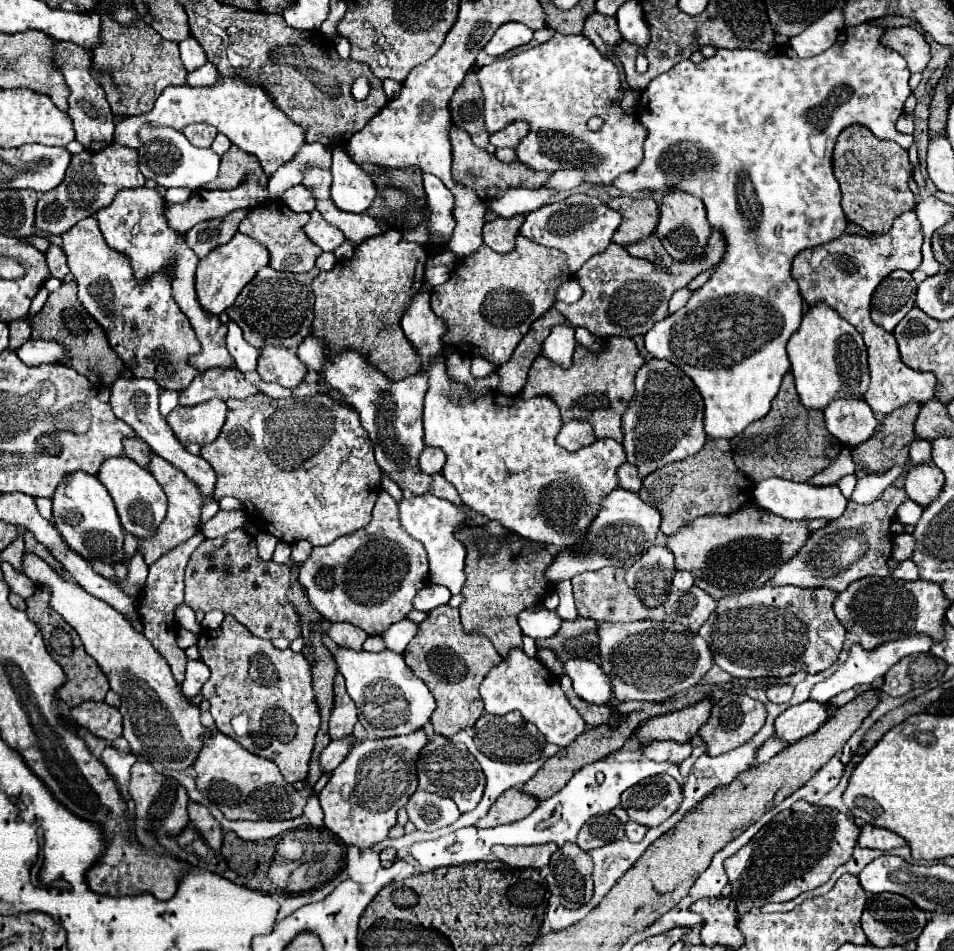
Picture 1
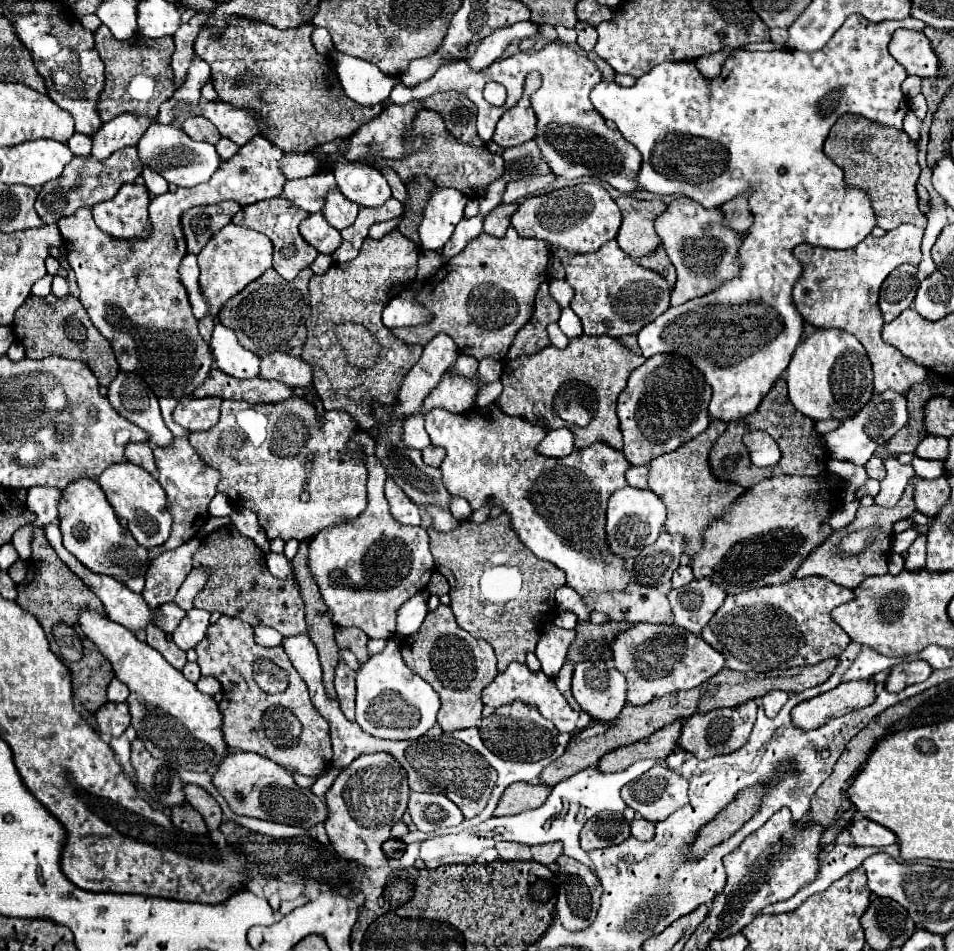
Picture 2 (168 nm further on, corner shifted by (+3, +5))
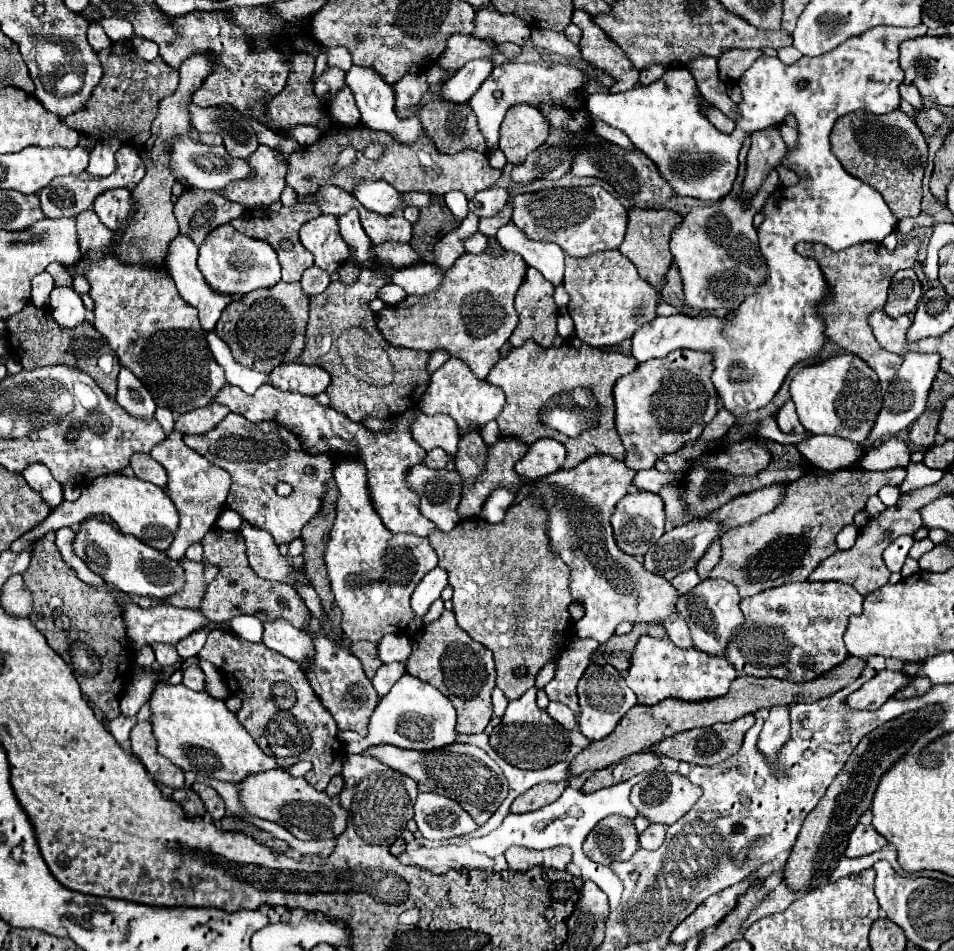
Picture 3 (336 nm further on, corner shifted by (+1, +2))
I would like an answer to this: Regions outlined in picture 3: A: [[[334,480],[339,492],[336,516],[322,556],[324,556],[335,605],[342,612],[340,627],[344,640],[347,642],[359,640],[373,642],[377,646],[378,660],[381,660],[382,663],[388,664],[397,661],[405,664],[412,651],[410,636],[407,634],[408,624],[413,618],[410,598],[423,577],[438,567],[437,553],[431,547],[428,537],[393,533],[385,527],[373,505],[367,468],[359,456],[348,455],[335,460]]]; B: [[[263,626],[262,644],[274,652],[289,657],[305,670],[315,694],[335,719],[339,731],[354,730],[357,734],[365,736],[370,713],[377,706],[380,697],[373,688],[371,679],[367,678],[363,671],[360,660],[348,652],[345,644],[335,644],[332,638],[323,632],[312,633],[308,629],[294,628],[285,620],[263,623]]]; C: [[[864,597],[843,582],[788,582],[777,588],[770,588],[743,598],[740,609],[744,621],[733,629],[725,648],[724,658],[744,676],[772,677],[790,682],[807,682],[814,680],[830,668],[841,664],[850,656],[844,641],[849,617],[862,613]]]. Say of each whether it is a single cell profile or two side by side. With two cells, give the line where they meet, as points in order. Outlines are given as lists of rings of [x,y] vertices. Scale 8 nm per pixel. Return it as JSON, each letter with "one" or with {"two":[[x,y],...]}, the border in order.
{"A":{"two":[[406,634],[386,634],[376,645]]},"B":{"two":[[312,633],[314,654],[312,656],[312,663],[304,669]]},"C":"one"}

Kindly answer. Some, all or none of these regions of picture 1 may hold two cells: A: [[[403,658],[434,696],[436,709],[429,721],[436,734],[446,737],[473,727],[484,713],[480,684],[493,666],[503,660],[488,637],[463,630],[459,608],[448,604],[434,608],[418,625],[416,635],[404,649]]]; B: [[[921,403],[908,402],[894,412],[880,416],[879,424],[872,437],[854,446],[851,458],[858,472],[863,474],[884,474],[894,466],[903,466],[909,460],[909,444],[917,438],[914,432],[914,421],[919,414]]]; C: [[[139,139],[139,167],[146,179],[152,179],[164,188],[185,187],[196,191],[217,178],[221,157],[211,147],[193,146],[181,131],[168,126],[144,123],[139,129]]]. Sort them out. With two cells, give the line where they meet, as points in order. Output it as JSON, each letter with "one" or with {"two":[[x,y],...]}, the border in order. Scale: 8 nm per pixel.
{"A":"one","B":"one","C":"one"}

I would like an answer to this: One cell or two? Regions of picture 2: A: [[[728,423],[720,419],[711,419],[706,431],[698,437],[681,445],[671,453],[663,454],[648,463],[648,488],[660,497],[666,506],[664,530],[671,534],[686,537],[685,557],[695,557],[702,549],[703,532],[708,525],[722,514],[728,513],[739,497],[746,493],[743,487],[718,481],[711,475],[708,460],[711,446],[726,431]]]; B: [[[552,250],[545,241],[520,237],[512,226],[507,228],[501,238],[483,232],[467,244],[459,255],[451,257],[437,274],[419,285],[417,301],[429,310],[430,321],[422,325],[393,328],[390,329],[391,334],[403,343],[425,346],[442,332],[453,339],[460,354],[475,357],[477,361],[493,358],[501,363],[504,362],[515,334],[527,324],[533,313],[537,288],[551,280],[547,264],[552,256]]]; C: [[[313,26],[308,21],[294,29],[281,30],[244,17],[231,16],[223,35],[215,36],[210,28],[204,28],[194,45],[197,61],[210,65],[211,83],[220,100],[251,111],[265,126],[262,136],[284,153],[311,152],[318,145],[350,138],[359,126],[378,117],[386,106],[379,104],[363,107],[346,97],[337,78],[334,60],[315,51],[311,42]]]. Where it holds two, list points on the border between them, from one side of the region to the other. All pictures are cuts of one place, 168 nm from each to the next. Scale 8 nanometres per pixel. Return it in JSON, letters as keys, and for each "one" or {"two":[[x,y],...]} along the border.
{"A":"one","B":"one","C":"one"}

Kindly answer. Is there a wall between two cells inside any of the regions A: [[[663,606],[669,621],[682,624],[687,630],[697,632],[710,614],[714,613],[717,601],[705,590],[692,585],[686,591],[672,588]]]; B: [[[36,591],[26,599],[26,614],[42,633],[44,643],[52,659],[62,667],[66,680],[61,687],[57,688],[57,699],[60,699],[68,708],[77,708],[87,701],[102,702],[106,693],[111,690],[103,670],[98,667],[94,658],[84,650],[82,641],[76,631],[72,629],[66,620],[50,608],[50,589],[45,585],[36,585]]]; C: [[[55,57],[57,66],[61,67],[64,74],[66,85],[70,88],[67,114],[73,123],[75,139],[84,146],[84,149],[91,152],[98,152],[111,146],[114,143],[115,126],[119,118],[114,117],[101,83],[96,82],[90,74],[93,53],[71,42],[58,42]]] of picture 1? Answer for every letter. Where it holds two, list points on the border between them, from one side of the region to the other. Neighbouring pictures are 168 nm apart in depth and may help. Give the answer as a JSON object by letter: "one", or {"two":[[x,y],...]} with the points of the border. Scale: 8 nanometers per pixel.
{"A":"one","B":"one","C":"one"}

